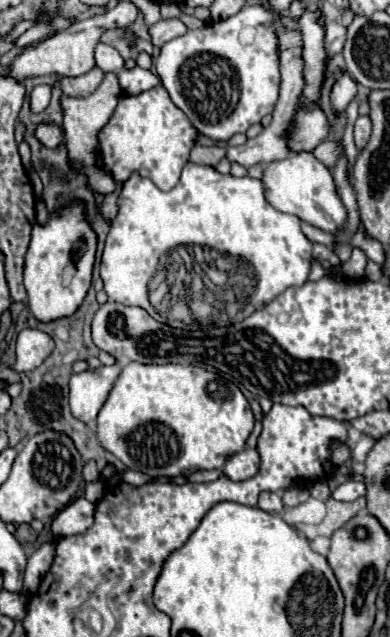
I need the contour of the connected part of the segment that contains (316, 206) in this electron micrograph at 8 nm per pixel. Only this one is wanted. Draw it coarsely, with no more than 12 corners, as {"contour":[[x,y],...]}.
{"contour":[[310,152],[268,164],[266,196],[328,234],[348,218],[330,170]]}

